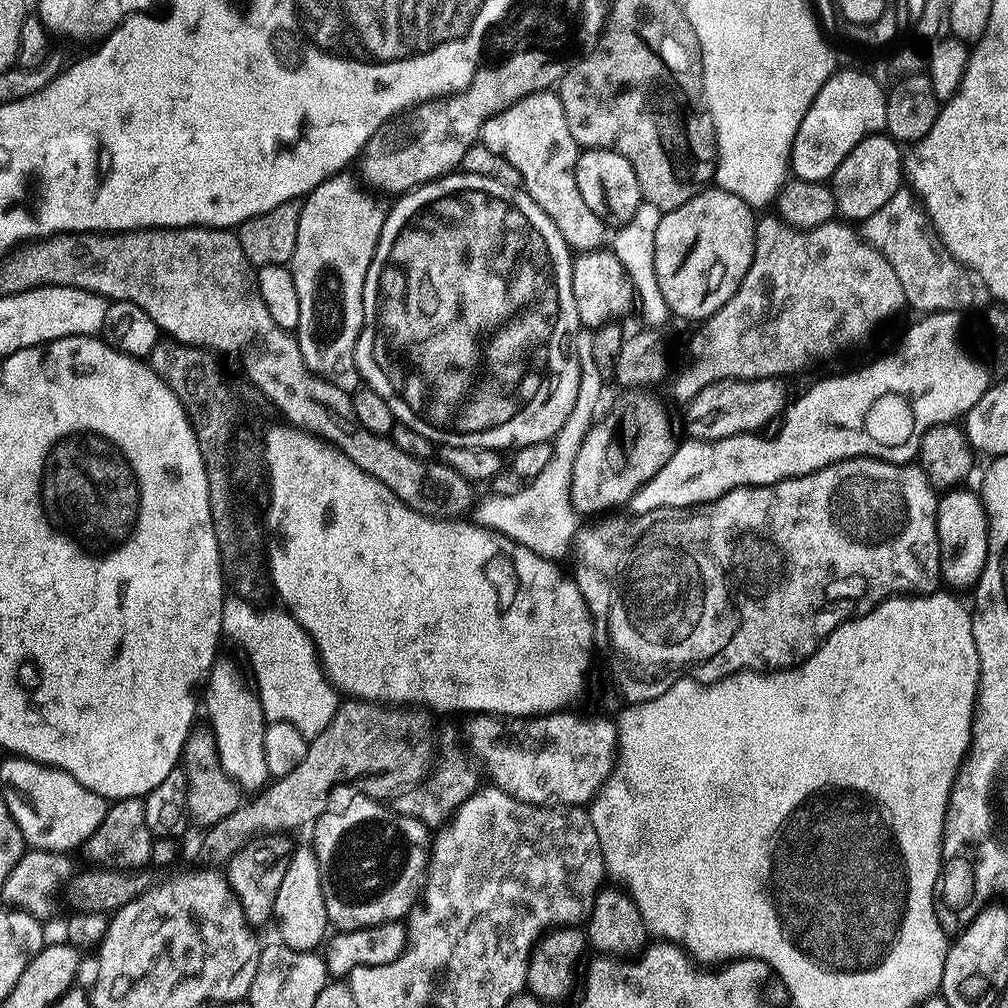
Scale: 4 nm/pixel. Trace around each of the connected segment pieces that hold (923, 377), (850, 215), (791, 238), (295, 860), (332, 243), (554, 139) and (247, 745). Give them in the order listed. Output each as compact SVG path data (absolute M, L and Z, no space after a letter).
M929 312L919 317L917 324L912 324L908 328L908 333L900 340L900 345L893 352L888 352L885 356L880 356L877 360L872 360L865 366L861 372L844 372L841 376L828 376L825 380L820 380L817 384L812 384L796 401L787 405L786 411L783 413L782 421L784 425L777 430L776 436L772 436L769 440L763 440L760 434L741 434L739 436L727 436L726 438L718 438L717 440L693 440L691 438L677 443L676 449L672 451L672 457L666 462L666 466L662 466L662 470L658 470L658 474L654 474L654 478L650 478L650 482L643 484L632 496L630 508L633 513L650 512L659 508L694 508L697 505L710 503L726 495L730 490L735 488L746 488L757 484L777 484L783 480L789 480L795 476L805 476L811 472L822 470L826 466L830 466L839 460L853 460L856 456L871 456L873 460L885 460L891 464L907 464L917 459L919 450L919 442L931 427L939 424L950 424L964 418L971 410L975 403L982 398L983 394L990 385L990 372L987 367L984 368L960 345L960 319L959 312Z
M877 134L865 136L864 140L858 142L849 154L844 158L837 170L830 179L830 187L836 203L835 211L843 217L845 221L863 222L866 218L870 218L870 214L874 214L874 210L882 210L882 206L886 206L886 202L890 202L892 195L902 187L902 148L897 141L893 140L887 134Z
M761 215L757 219L754 258L750 262L750 270L746 270L746 278L742 278L738 290L730 298L730 302L726 302L726 306L722 306L713 316L709 316L707 320L703 321L697 327L700 329L692 336L692 361L685 366L680 377L672 384L673 394L678 399L684 400L683 402L695 400L696 395L704 391L706 386L717 384L720 380L776 380L777 378L784 378L780 376L792 376L795 372L810 367L819 358L820 352L822 355L828 356L831 352L842 351L844 344L860 344L879 324L884 324L891 316L898 315L902 310L905 311L906 301L902 282L898 282L898 274L894 274L894 266L890 266L890 262L886 262L886 258L881 252L865 244L853 227L844 222L833 222L817 228L793 231L780 219L779 215L771 215Z
M311 846L293 847L288 865L284 869L286 875L282 877L282 886L278 886L278 898L274 898L272 911L274 925L280 931L279 939L299 952L316 952L325 943L330 925L326 902L322 898L322 874L315 850Z
M341 174L330 177L303 197L298 242L290 261L294 286L298 290L298 306L302 310L294 335L300 347L306 350L306 363L313 376L320 376L349 394L362 386L360 371L356 368L356 343L364 325L364 283L386 215L385 205L380 205L371 191L360 188L348 174Z
M555 91L535 92L494 114L480 131L479 143L504 156L518 170L523 191L558 226L558 234L573 253L594 252L605 243L606 225L586 206L576 181L578 145L566 126L566 114Z
M224 658L217 659L212 665L211 672L208 673L206 687L202 692L202 704L203 707L204 704L208 707L209 722L207 723L216 735L222 768L235 784L240 785L241 789L260 790L270 780L266 766L268 724L255 687L250 686L246 676L245 680L243 674L230 661Z

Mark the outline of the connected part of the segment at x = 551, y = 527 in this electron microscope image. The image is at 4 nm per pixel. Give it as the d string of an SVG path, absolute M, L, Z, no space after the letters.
M591 329L580 330L573 344L573 353L578 357L580 366L578 396L575 398L574 407L570 410L566 422L553 436L549 463L532 481L525 483L524 488L516 494L485 493L477 504L475 501L470 514L473 523L483 528L493 529L520 545L526 546L540 557L555 561L562 559L563 555L565 557L571 551L572 540L580 526L579 513L573 506L573 499L570 498L570 488L573 485L573 464L586 434L597 419L598 411L596 410L600 404L602 387L604 387L598 366L594 363Z

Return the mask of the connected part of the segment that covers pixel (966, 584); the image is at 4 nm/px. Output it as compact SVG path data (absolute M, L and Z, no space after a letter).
M948 490L936 502L936 533L940 547L940 579L949 589L975 589L982 570L986 566L988 553L988 515L984 513L984 502L975 491L960 492L962 490Z

